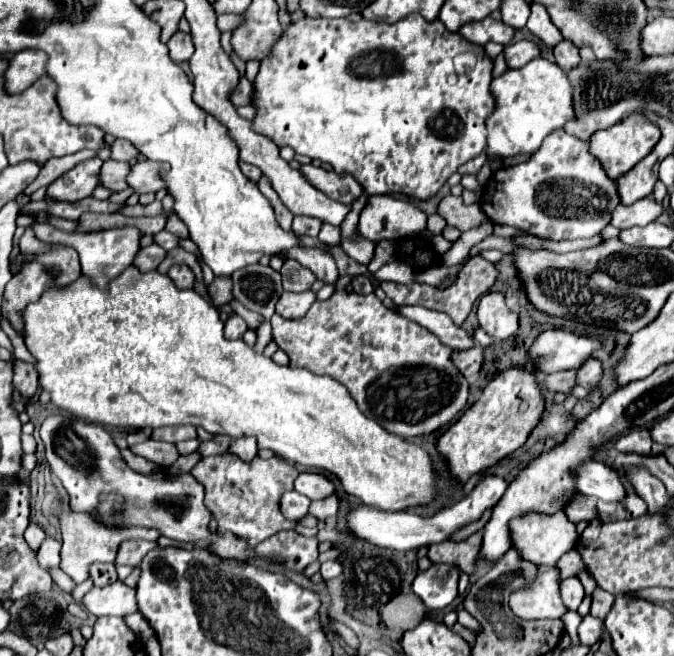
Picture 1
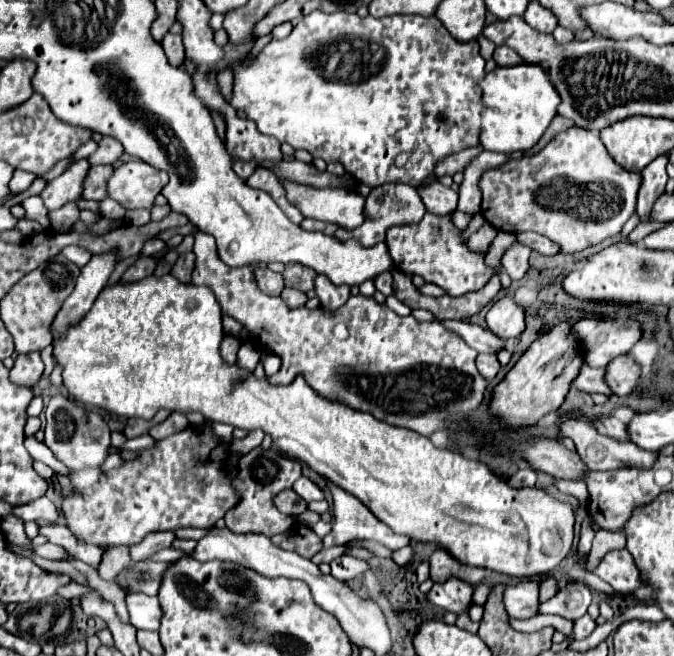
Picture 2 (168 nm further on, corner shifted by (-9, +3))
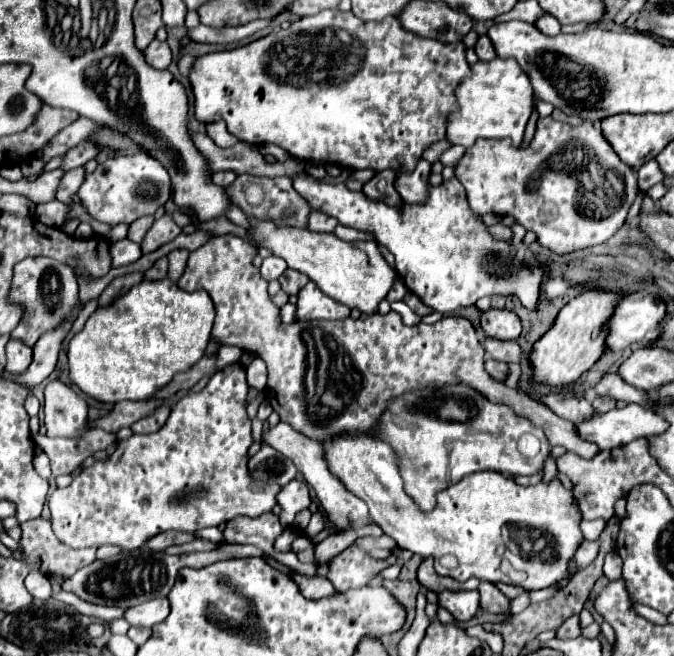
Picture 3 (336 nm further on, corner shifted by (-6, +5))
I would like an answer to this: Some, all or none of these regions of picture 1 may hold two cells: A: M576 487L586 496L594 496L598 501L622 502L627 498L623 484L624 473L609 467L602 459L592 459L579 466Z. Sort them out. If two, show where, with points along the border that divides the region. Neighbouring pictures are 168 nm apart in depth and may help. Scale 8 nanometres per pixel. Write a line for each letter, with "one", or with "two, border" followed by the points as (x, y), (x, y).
A: one

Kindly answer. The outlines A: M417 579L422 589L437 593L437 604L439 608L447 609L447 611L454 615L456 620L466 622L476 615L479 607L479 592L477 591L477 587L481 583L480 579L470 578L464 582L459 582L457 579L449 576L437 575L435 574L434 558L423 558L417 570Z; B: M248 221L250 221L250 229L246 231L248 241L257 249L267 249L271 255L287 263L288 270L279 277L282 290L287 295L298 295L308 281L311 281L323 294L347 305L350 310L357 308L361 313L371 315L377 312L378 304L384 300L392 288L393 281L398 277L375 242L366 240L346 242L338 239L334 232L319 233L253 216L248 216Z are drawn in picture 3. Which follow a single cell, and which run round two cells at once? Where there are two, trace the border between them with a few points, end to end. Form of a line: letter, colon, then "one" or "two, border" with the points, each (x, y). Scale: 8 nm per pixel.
A: two, border (476, 590), (447, 589), (437, 593)
B: two, border (288, 268), (301, 271), (311, 280)

